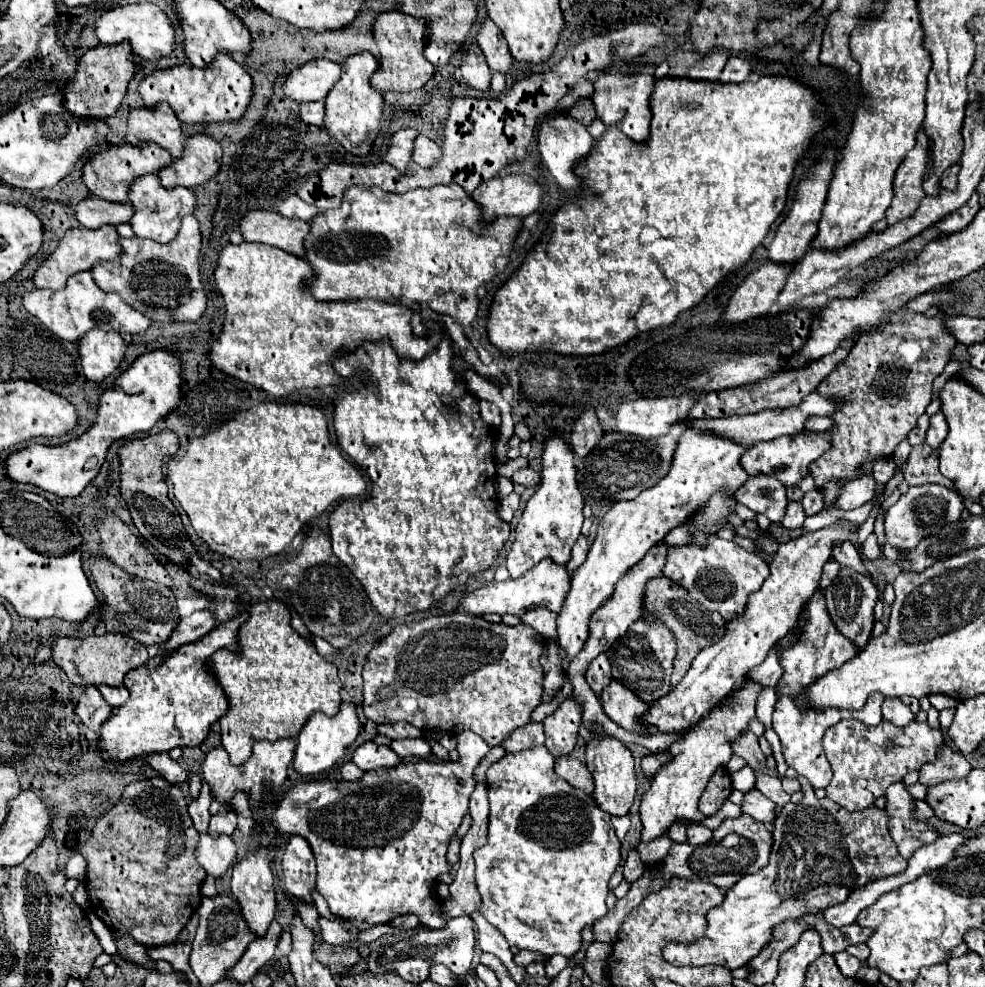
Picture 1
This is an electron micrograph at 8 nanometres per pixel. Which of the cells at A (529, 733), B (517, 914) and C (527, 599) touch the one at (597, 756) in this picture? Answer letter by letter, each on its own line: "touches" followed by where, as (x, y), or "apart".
A: apart
B: touches (599, 806)
C: apart

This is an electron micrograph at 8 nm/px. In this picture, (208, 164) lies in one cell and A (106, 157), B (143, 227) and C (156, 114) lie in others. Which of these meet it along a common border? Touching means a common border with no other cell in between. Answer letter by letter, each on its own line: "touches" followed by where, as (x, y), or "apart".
A: touches (163, 167)
B: touches (171, 188)
C: touches (181, 150)

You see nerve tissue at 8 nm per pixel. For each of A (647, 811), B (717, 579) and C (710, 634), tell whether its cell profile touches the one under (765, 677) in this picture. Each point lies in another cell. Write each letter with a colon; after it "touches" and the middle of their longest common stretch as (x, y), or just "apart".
A: touches (754, 682)
B: apart
C: apart

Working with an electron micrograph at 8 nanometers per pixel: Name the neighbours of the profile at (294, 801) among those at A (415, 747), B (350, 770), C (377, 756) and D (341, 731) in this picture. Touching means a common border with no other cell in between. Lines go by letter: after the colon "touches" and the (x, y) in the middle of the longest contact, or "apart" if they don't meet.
A: touches (415, 759)
B: touches (353, 780)
C: touches (384, 767)
D: touches (313, 776)

